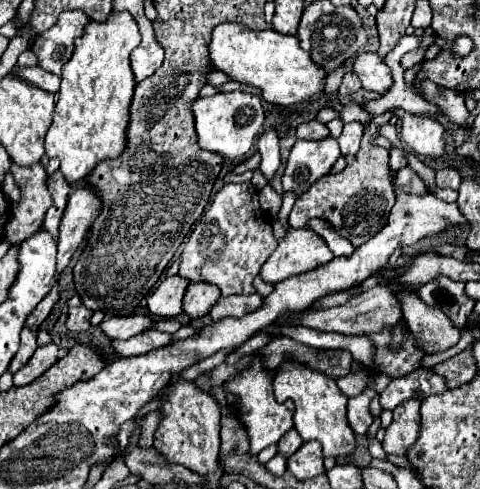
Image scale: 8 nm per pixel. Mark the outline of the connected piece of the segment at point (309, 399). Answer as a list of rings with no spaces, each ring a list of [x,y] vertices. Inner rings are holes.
[[[284,362],[276,370],[274,396],[280,403],[294,400],[294,404],[296,404],[294,428],[298,430],[298,434],[302,436],[304,442],[310,442],[310,440],[320,442],[324,456],[332,456],[332,458],[348,458],[350,454],[354,454],[356,436],[346,418],[348,398],[340,392],[340,388],[336,386],[336,380],[332,380],[332,378],[324,376],[322,372],[316,372],[304,364]]]

